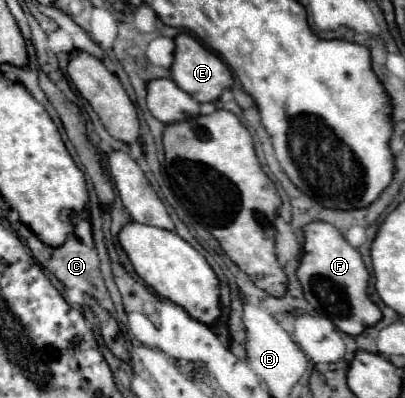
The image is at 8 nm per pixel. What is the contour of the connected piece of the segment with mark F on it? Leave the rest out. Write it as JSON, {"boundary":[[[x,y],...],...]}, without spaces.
{"boundary":[[[311,221],[303,227],[303,255],[297,267],[297,279],[303,287],[305,299],[317,313],[327,315],[337,329],[359,335],[365,327],[375,325],[381,319],[379,307],[367,297],[369,273],[355,247],[351,247],[343,235],[325,221]]]}

